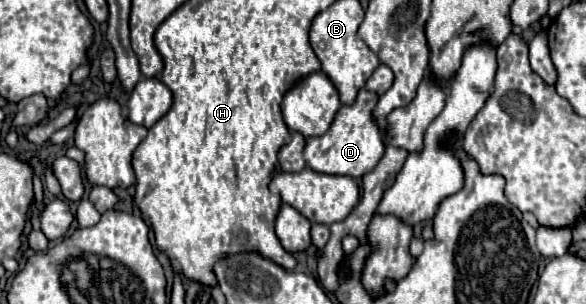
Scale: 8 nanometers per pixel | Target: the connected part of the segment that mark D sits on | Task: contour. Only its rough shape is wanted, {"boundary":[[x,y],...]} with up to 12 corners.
{"boundary":[[376,92],[306,140],[314,172],[362,178],[384,156]]}

